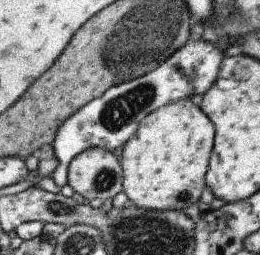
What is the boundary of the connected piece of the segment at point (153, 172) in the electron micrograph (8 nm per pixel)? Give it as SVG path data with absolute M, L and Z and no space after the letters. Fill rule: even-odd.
M190 100L162 106L145 118L134 138L126 142L121 152L121 162L125 170L123 192L133 204L146 210L188 210L190 206L200 204L200 198L206 190L206 172L216 138L216 128L212 120L200 108L202 106L196 106Z

